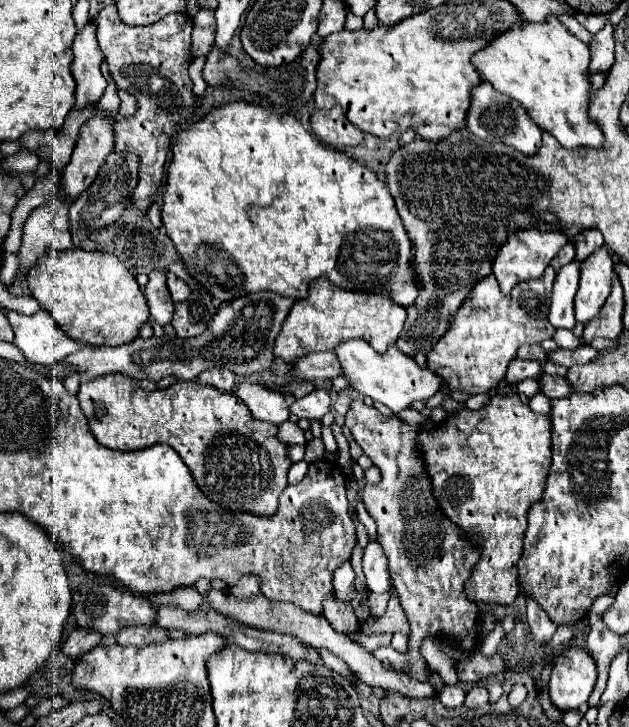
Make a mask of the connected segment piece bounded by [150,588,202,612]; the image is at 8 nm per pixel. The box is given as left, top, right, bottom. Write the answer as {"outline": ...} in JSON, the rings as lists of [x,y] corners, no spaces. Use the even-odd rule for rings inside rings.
{"outline":[[[180,588],[180,592],[170,592],[168,596],[150,596],[156,604],[168,604],[168,602],[174,602],[174,604],[180,604],[180,608],[184,608],[186,612],[194,612],[200,608],[200,602],[202,602],[202,596],[194,590],[194,588]]]}

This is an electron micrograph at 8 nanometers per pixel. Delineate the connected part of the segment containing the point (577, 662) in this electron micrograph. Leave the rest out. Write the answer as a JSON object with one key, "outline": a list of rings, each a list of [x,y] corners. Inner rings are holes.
{"outline":[[[580,646],[564,650],[552,668],[550,698],[552,704],[562,710],[578,710],[590,696],[596,684],[596,662]]]}

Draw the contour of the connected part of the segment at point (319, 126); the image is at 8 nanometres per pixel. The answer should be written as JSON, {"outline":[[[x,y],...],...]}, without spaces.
{"outline":[[[340,106],[328,112],[316,110],[310,118],[310,124],[312,124],[312,132],[328,148],[342,150],[348,146],[358,146],[364,140],[364,134],[354,124],[348,122]]]}

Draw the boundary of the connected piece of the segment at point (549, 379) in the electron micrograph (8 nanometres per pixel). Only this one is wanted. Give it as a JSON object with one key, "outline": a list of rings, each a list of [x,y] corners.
{"outline":[[[544,374],[544,376],[542,376],[542,392],[544,392],[548,398],[564,398],[564,396],[572,394],[572,386],[570,386],[570,382],[564,380],[564,378]]]}

